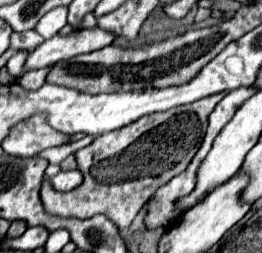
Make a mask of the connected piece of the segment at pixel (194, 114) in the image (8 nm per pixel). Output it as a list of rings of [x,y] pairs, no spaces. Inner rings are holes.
[[[219,92],[193,104],[143,116],[125,128],[99,136],[87,148],[77,150],[75,160],[77,170],[83,174],[83,184],[69,192],[57,192],[49,186],[49,182],[43,182],[41,200],[45,210],[53,216],[81,220],[95,214],[105,214],[117,224],[119,230],[129,228],[153,192],[175,174],[181,174],[193,160],[205,138],[207,118],[225,94],[227,92]]]

